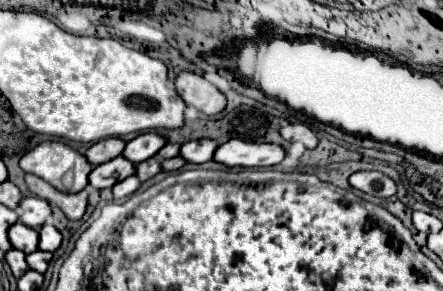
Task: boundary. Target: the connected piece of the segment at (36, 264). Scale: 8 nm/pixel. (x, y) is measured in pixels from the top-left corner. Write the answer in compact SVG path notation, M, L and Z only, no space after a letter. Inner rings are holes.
M36 250L36 252L32 252L32 254L28 254L28 256L26 256L28 266L30 266L32 270L40 272L40 274L44 274L44 272L46 272L46 268L48 268L48 262L50 262L50 260L52 260L52 252L44 252L44 250Z

